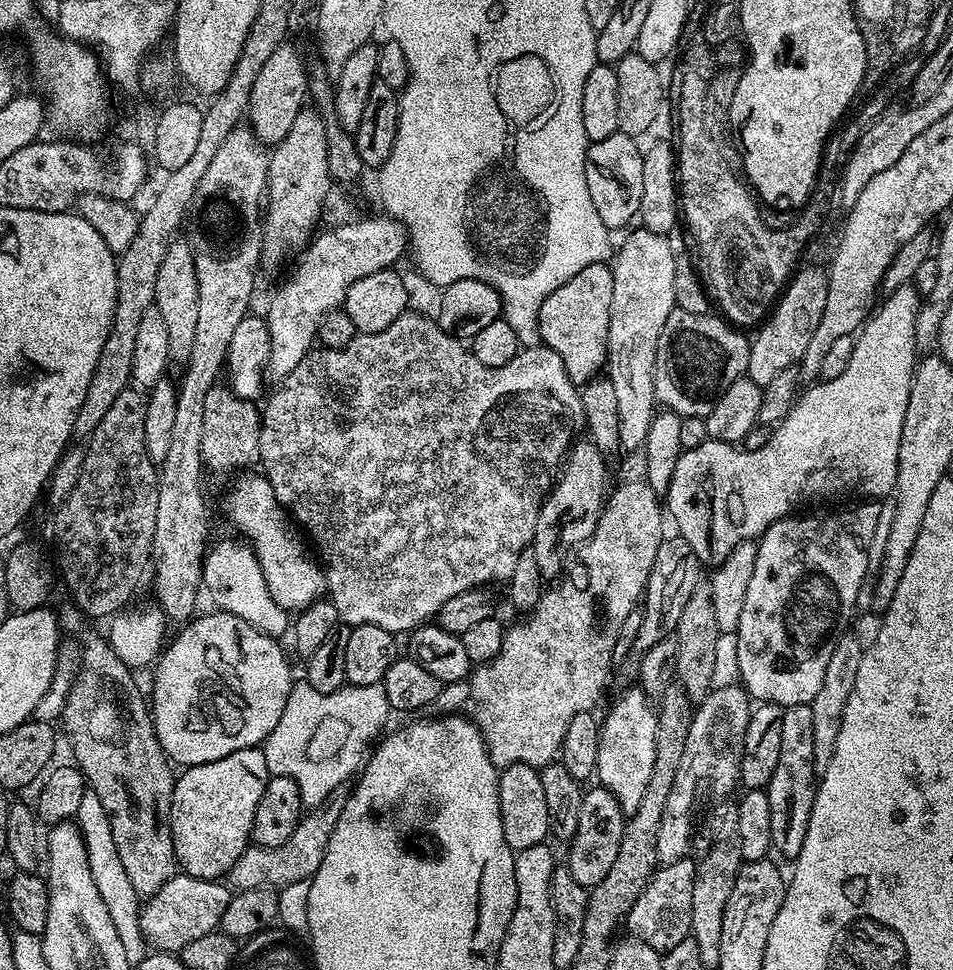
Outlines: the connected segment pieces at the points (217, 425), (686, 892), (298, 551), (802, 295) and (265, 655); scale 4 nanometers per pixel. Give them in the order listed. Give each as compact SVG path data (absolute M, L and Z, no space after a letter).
M217 386L206 394L206 402L202 402L202 442L200 443L200 458L205 469L221 468L228 472L237 464L240 470L244 470L247 464L256 464L260 459L260 422L262 412L255 403L246 398L238 398L231 387Z
M675 860L669 864L660 864L652 873L648 884L638 894L634 906L628 911L626 928L629 928L635 939L646 942L658 953L666 953L674 950L682 938L686 938L692 931L690 922L690 905L694 899L694 874L696 873L697 861Z
M240 474L233 482L232 489L225 494L224 512L228 515L229 522L241 532L237 533L251 543L252 550L262 566L270 598L274 598L274 602L278 602L278 606L282 606L285 613L295 614L325 595L324 573L317 557L302 539L297 525L290 519L289 513L277 505L276 495L267 476L244 475L248 474Z
M823 267L802 268L789 279L770 315L759 325L760 333L751 337L746 375L758 385L763 386L780 371L799 365L802 354L806 354L810 337L814 330L818 330L818 318L822 318L822 310L826 310L827 271Z
M212 610L209 616L197 615L187 621L184 628L172 640L172 645L160 656L160 661L156 664L156 673L152 676L152 696L150 692L150 711L152 713L152 723L156 725L156 737L162 746L162 750L167 754L169 761L176 766L191 766L194 764L205 764L206 762L218 762L218 758L226 758L226 754L234 754L234 750L246 750L263 745L264 739L278 726L278 718L288 701L288 695L294 683L292 668L288 665L288 660L284 657L284 652L280 649L280 644L276 640L271 640L264 632L259 632L259 627L253 626L249 621L238 618L229 612Z

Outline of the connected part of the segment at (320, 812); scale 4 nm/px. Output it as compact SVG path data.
M339 784L321 804L303 813L300 825L282 842L282 846L263 848L257 844L249 846L244 853L230 866L226 877L233 889L245 892L255 888L271 888L279 890L287 884L302 884L311 881L312 875L322 866L322 858L326 854L326 842L330 842L330 834L334 834L334 826L338 824L338 814L342 814L342 806L346 806L348 784Z

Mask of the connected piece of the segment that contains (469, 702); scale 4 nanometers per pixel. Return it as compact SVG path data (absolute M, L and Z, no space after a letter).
M643 478L628 480L625 484L618 485L613 492L612 490L613 488L607 493L606 499L603 501L603 509L597 518L597 526L592 536L571 553L570 559L565 563L558 579L549 583L552 584L549 588L547 585L546 590L541 591L539 600L532 605L530 611L525 615L529 616L525 618L524 624L511 625L509 623L504 629L504 637L500 643L500 648L496 651L496 655L491 656L489 660L477 663L463 680L443 685L438 694L435 707L437 709L441 708L439 710L441 713L459 714L471 720L472 725L482 734L490 762L497 770L506 766L514 766L515 764L525 764L539 770L553 763L559 757L560 747L566 738L566 726L570 726L571 720L574 719L574 714L592 712L595 709L595 704L599 702L600 695L603 694L604 687L608 684L608 671L614 668L612 651L614 650L614 642L618 636L618 630L621 629L622 622L625 621L632 609L635 609L641 603L648 587L648 575L654 566L654 554L658 554L658 546L662 546L662 542L666 538L666 531L664 532L666 516L662 511L661 497Z

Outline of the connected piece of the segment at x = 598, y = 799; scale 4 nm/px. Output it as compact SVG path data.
M599 786L590 787L582 798L582 806L578 810L578 830L574 830L572 839L567 845L568 860L566 867L578 881L578 886L591 889L606 878L610 865L618 855L618 846L622 846L622 834L625 822L624 811L618 806L618 798L610 794L610 790Z

